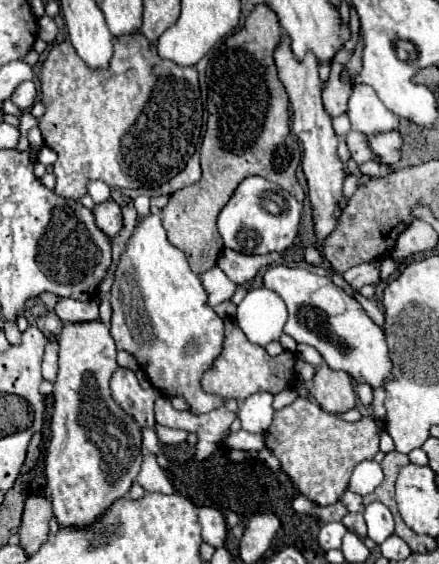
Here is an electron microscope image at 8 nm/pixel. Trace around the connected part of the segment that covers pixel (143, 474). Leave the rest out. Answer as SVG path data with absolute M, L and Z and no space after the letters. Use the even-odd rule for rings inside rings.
M154 454L144 456L142 468L140 468L140 474L138 474L136 480L146 492L162 492L162 494L172 494L174 492L174 488L172 488L170 480L166 478L164 470L158 466Z

